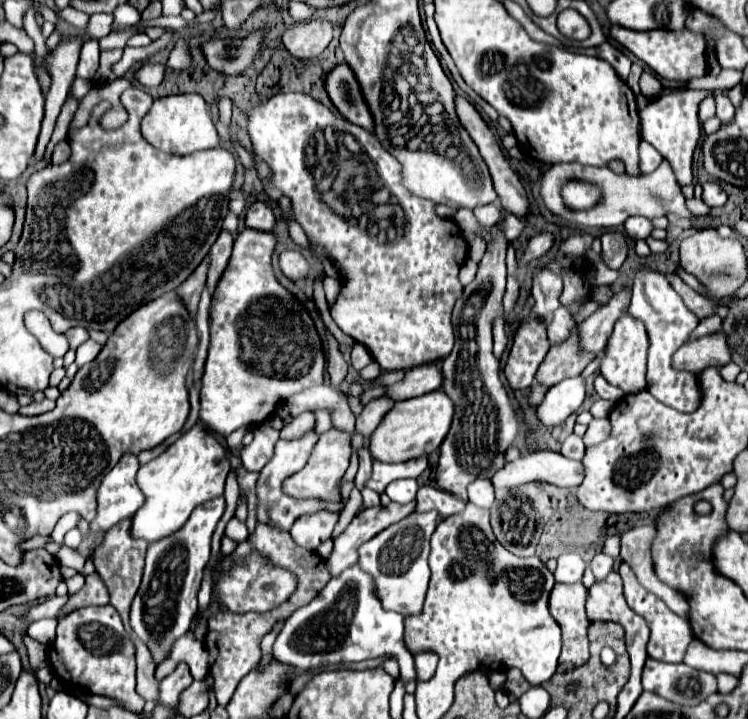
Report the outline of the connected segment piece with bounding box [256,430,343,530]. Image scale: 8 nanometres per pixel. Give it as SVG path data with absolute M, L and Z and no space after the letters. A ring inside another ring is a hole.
M312 430L308 432L306 436L302 436L300 440L278 440L276 444L276 452L272 456L272 460L262 468L260 472L260 478L258 478L258 484L256 484L256 496L258 496L258 506L256 506L256 520L260 524L268 524L268 526L276 526L280 530L290 530L292 524L304 516L304 514L310 514L310 512L320 512L320 510L328 510L328 512L336 512L341 510L343 504L324 502L324 500L296 500L296 498L290 498L284 490L282 490L282 482L304 468L308 456L310 456L310 450L312 446L316 444L318 440L318 434Z

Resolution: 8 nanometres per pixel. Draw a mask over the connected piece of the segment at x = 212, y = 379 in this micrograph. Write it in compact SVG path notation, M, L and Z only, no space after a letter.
M244 228L238 232L232 258L212 298L210 348L200 390L200 420L206 424L206 428L224 438L238 428L254 428L264 424L290 396L324 384L328 364L322 338L318 336L306 306L292 292L288 292L274 274L272 254L276 244L278 240L274 232L260 232L254 228Z

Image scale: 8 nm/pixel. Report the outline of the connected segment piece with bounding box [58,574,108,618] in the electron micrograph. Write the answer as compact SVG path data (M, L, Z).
M88 574L86 576L84 588L76 594L70 594L68 602L58 612L58 618L68 616L70 612L74 612L78 608L84 608L84 606L92 606L92 604L108 604L108 590L104 588L104 582L100 580L98 574Z

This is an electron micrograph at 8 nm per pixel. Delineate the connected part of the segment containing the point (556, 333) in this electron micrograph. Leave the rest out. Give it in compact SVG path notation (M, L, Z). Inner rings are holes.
M560 306L556 310L556 314L552 316L550 324L548 324L548 340L550 340L550 346L560 346L574 330L576 322L572 320L568 308Z

